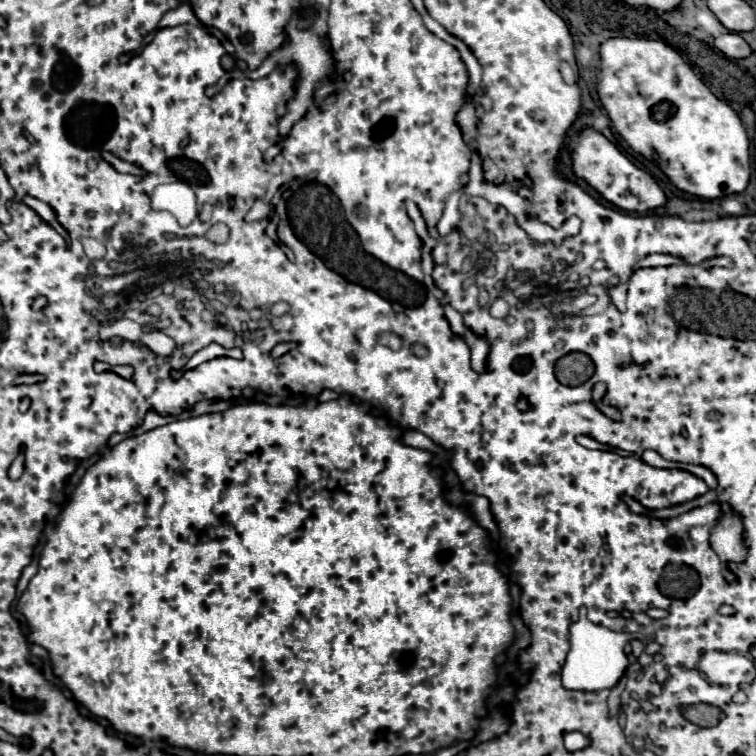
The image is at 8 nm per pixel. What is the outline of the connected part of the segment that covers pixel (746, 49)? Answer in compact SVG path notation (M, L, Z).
M722 34L714 40L714 44L728 58L740 60L740 58L748 58L752 54L750 46L744 42L744 38L740 34Z

